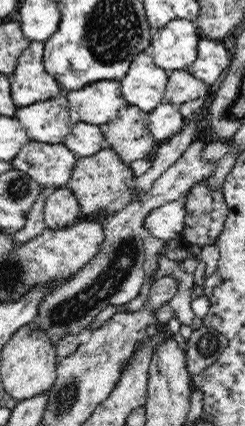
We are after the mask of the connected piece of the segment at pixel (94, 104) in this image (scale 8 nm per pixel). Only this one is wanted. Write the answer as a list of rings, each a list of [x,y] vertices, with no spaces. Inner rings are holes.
[[[101,80],[81,90],[66,93],[70,108],[79,114],[80,122],[100,127],[115,120],[129,105],[124,100],[120,82]]]

